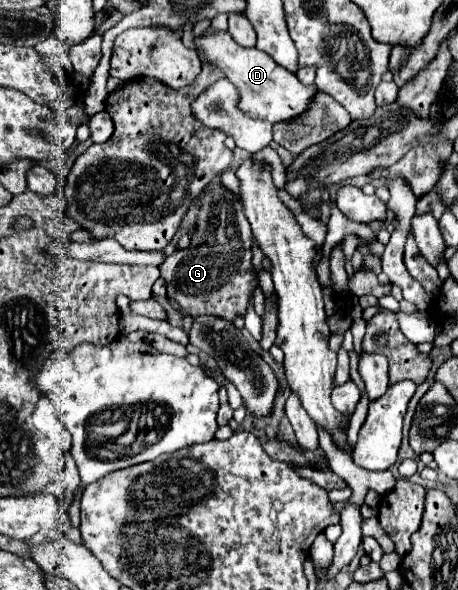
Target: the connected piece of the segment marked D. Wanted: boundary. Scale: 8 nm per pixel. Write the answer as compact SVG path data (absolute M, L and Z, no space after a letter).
M208 28L192 40L196 50L204 54L204 60L214 68L222 70L226 80L230 80L238 88L238 108L252 118L268 122L290 120L298 116L308 106L310 98L316 94L316 88L304 88L304 84L300 84L292 72L280 68L266 52L260 52L258 48L240 46L232 40L232 36L226 30Z

